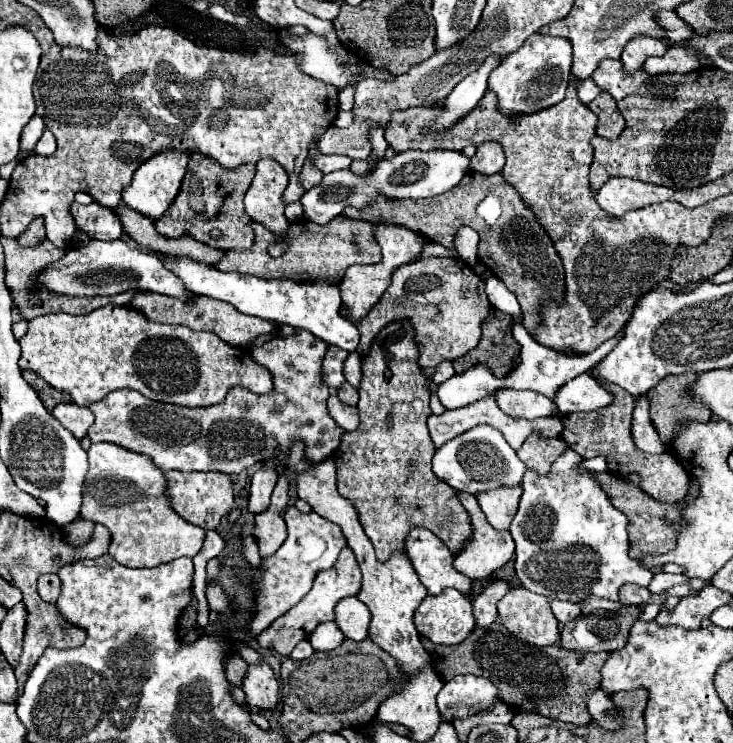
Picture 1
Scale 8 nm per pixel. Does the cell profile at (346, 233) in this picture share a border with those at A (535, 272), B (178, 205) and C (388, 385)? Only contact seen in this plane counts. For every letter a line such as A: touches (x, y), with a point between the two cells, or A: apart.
A: touches (368, 221)
B: touches (247, 247)
C: apart

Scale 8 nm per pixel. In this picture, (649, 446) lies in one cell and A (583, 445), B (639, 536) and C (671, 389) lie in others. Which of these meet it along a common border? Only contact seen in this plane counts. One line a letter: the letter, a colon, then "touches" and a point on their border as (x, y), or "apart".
A: touches (634, 440)
B: apart
C: touches (654, 424)

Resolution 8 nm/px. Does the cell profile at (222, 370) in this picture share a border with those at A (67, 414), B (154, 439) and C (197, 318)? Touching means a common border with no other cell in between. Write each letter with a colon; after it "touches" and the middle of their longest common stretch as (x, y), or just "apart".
A: touches (79, 405)
B: touches (199, 406)
C: touches (188, 327)

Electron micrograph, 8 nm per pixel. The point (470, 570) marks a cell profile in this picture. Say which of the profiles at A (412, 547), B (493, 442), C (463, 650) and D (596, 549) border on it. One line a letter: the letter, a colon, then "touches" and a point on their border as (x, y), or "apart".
A: touches (459, 571)
B: touches (467, 492)
C: apart
D: touches (513, 542)

